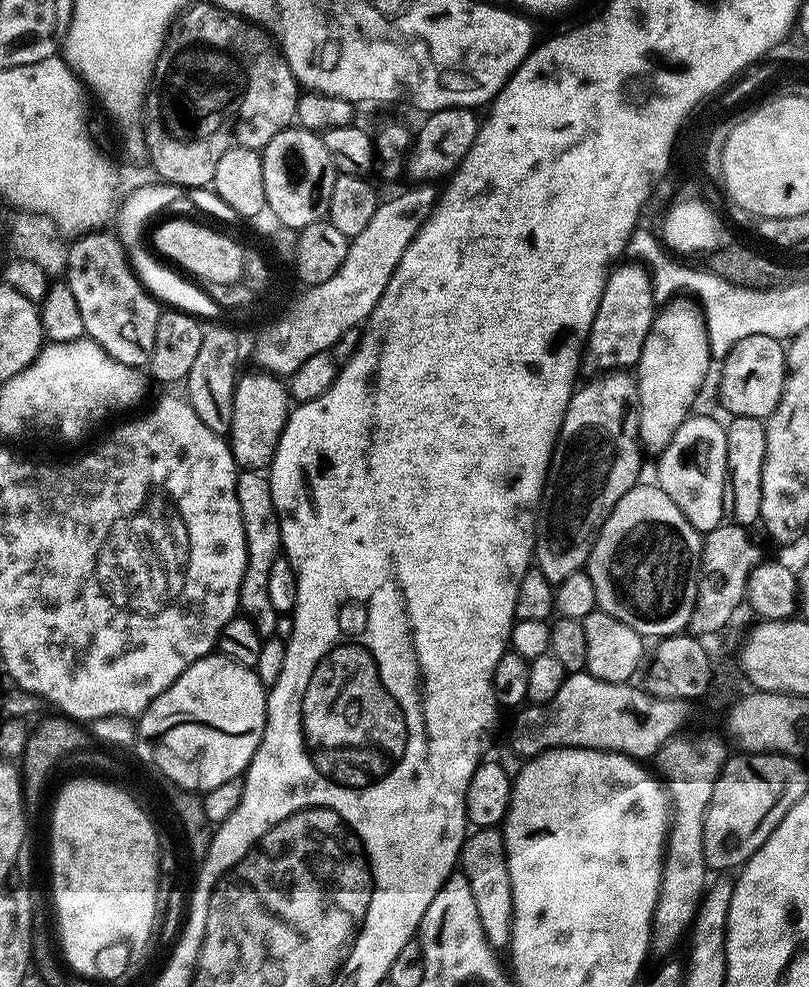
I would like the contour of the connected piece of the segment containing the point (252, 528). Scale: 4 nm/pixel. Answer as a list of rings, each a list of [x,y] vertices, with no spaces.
[[[241,471],[236,477],[236,493],[248,551],[248,561],[240,587],[239,611],[251,622],[254,630],[258,630],[261,638],[267,638],[276,634],[278,613],[270,602],[270,566],[274,566],[274,562],[281,559],[282,556],[280,523],[276,517],[274,498],[270,494],[270,482],[263,471]]]

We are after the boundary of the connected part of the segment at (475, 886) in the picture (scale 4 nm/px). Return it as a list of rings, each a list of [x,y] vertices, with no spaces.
[[[499,827],[477,828],[465,839],[460,849],[459,863],[470,882],[474,902],[478,905],[478,918],[493,949],[501,950],[513,943],[513,884],[508,869],[507,848],[504,834]]]

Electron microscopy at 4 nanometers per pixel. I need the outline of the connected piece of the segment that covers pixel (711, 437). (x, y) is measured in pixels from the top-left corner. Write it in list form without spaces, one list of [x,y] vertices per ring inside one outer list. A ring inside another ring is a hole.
[[[689,415],[687,420],[678,426],[670,446],[664,452],[659,453],[658,460],[660,465],[656,468],[655,479],[658,481],[658,487],[670,498],[684,514],[691,524],[696,527],[700,533],[705,534],[726,520],[726,485],[728,483],[728,434],[723,423],[719,424],[712,416]]]

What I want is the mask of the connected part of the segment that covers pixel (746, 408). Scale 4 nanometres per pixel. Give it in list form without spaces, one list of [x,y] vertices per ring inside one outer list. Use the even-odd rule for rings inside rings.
[[[766,334],[738,341],[722,360],[724,370],[720,390],[724,394],[724,404],[732,416],[749,416],[764,420],[775,412],[784,396],[786,381],[786,348],[779,340]]]

